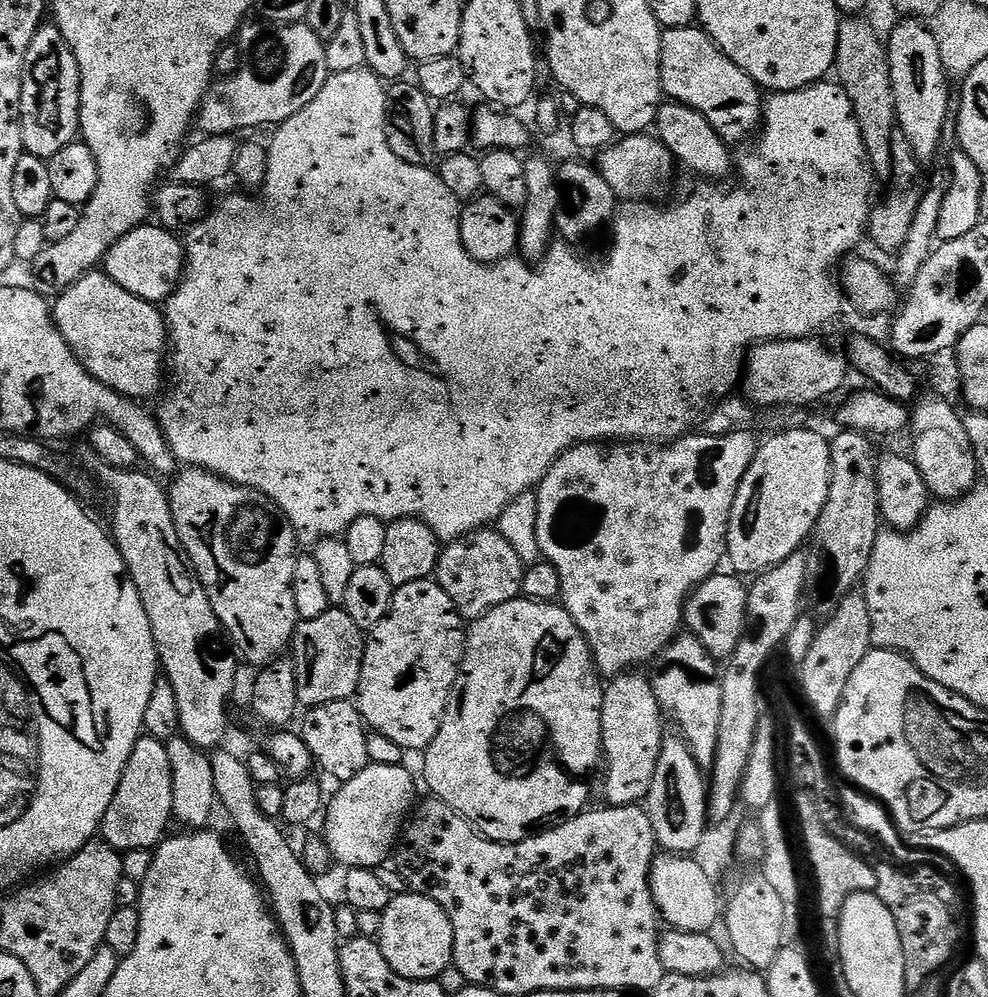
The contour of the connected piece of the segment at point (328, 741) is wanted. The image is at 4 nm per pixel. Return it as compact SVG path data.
M352 700L326 702L317 708L309 708L303 713L304 725L298 728L300 736L312 755L315 767L343 782L362 774L370 761L368 758L369 729L360 716L360 709Z

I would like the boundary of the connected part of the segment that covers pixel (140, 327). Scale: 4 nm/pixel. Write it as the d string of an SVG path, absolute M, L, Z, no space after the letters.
M97 270L55 297L52 318L70 350L98 382L137 402L161 395L170 341L164 313L157 305L122 290L118 282Z

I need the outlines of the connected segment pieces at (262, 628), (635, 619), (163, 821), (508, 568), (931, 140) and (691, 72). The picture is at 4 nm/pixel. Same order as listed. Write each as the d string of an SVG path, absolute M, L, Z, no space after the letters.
M189 467L181 471L171 484L168 501L172 521L178 530L178 538L189 565L206 590L210 606L214 606L214 614L220 620L221 629L227 635L228 632L232 635L231 643L238 652L240 647L239 655L244 655L253 664L253 669L267 668L293 647L300 620L298 606L294 604L294 566L298 555L296 531L270 498L253 488L232 484L213 472Z
M751 431L732 432L728 436L706 436L689 434L679 440L673 440L661 446L656 442L616 442L607 452L603 443L576 444L568 448L550 466L548 473L540 479L535 489L536 505L538 506L538 526L536 537L540 547L540 555L557 568L558 578L561 579L559 599L562 607L574 618L574 622L582 630L592 651L592 658L597 669L604 678L615 678L621 674L631 673L639 664L648 664L657 659L664 649L681 635L685 627L684 606L688 597L695 592L702 582L721 571L728 551L728 523L734 506L734 498L738 494L738 486L742 486L742 478L746 478L746 470L756 457L758 440L752 437Z
M144 734L132 751L122 782L114 794L114 802L100 824L99 835L103 843L109 844L115 852L146 852L155 849L169 835L168 823L174 820L174 781L167 748L165 741Z
M487 527L451 541L441 551L434 579L450 594L450 602L454 602L457 612L471 622L481 620L494 606L517 599L521 595L525 569L518 554L514 554L514 546L506 542L499 530Z
M904 18L901 21L901 24L886 36L896 122L906 142L910 142L910 150L914 150L921 162L928 162L935 158L936 151L940 148L940 139L944 136L944 123L947 120L949 123L950 120L950 76L944 71L933 29L920 18Z
M699 26L663 29L660 86L669 101L698 110L729 146L743 145L761 127L765 101L762 96L760 100L760 85L753 82Z

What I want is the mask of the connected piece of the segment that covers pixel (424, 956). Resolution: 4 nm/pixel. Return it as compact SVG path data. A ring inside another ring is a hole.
M411 890L393 895L390 906L380 913L378 943L386 962L407 980L439 981L454 961L454 926L438 902ZM380 935L380 936L379 936Z

